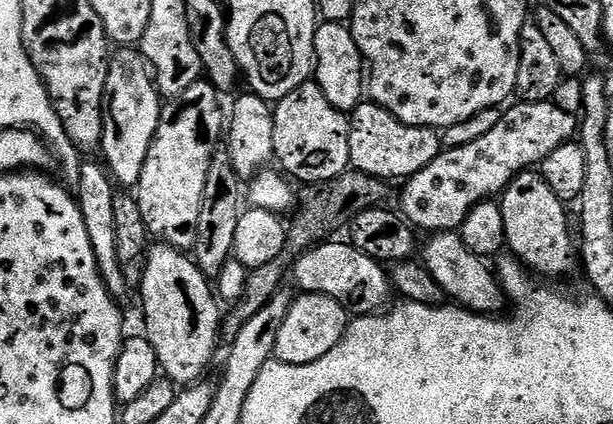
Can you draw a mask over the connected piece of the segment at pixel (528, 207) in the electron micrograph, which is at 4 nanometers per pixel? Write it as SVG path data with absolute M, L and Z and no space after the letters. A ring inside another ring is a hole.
M532 169L522 171L521 174L515 175L513 181L503 190L501 198L498 200L501 209L501 217L505 217L505 247L514 258L518 259L528 271L536 276L544 277L548 275L548 280L559 281L563 279L571 270L577 267L577 243L573 238L573 231L567 228L567 211L564 200L549 189L549 181L545 181L542 170Z

